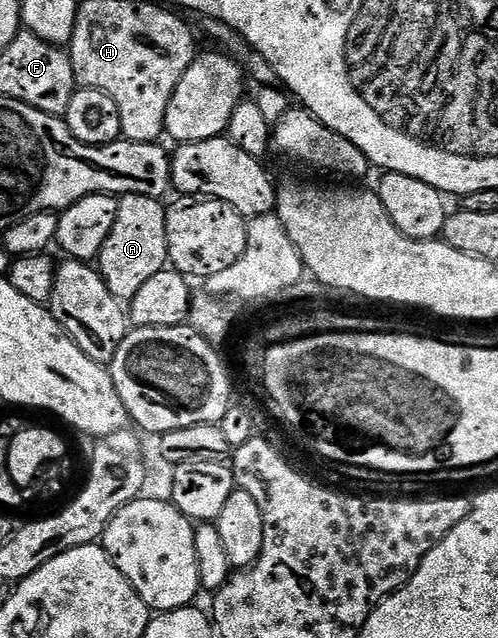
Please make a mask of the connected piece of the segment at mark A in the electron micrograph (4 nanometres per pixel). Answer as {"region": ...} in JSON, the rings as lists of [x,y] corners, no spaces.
{"region":[[[146,195],[120,196],[115,225],[111,229],[111,233],[107,237],[99,256],[101,276],[105,279],[107,289],[111,289],[111,293],[116,299],[122,301],[133,299],[135,293],[139,293],[139,289],[143,289],[145,282],[151,281],[151,277],[155,277],[155,273],[166,270],[169,263],[167,221],[165,220],[166,210],[166,204],[161,199],[152,199]]]}

